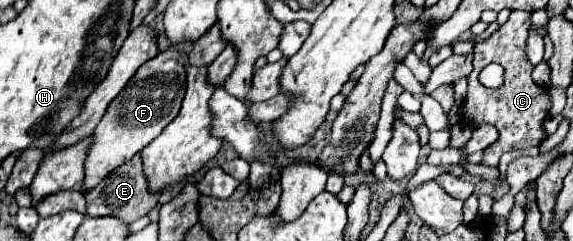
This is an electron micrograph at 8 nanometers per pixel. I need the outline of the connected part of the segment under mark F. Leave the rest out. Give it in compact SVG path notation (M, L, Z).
M174 44L168 50L160 52L146 64L136 70L136 76L128 80L128 88L112 100L106 108L104 118L92 132L92 144L88 148L88 156L84 160L84 182L80 192L90 192L100 184L104 176L108 176L114 168L128 162L142 148L146 148L180 112L184 94L186 94L186 72L184 66L178 64L180 52L190 52L192 44Z

